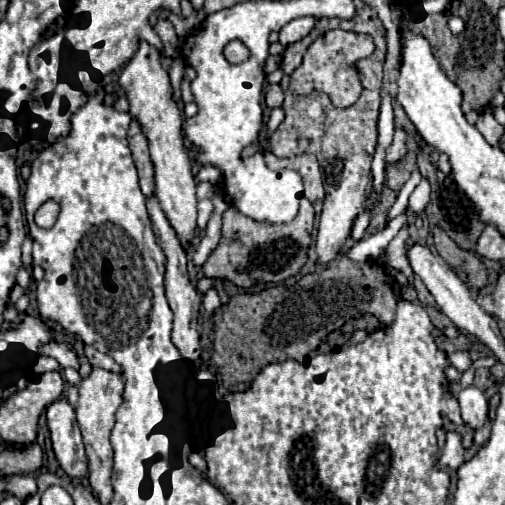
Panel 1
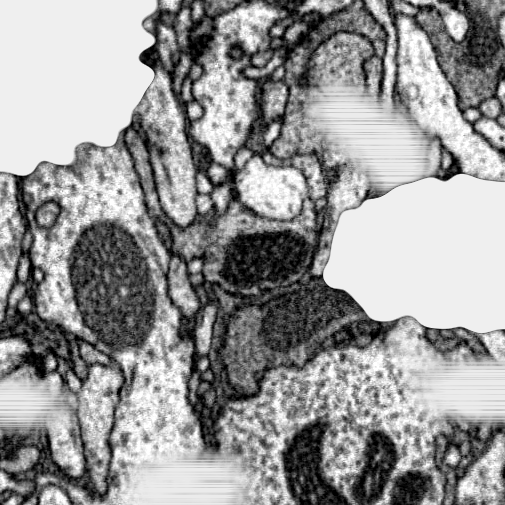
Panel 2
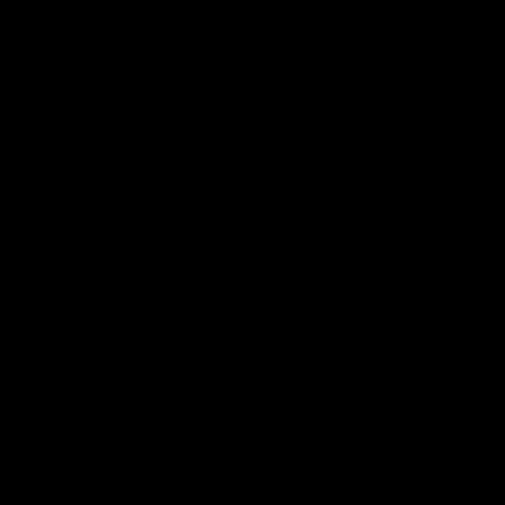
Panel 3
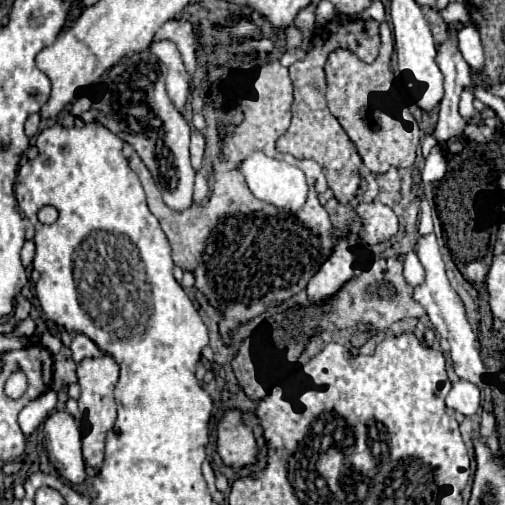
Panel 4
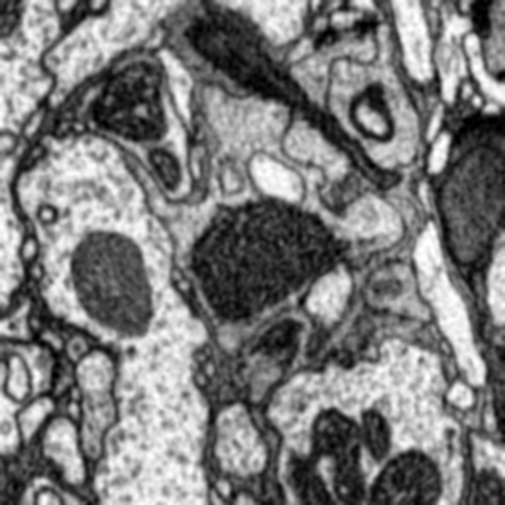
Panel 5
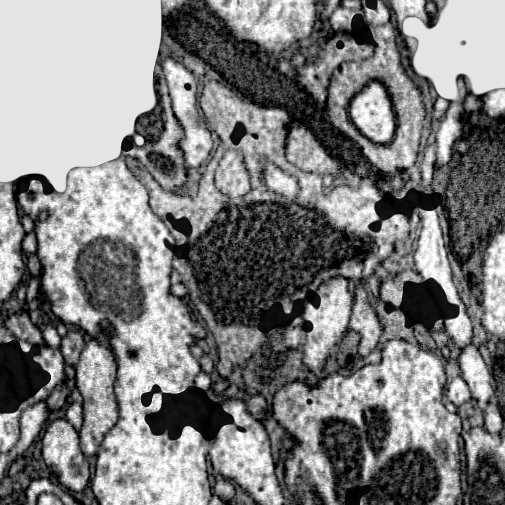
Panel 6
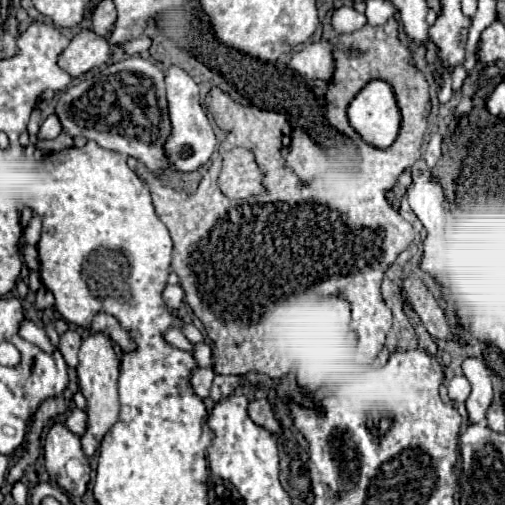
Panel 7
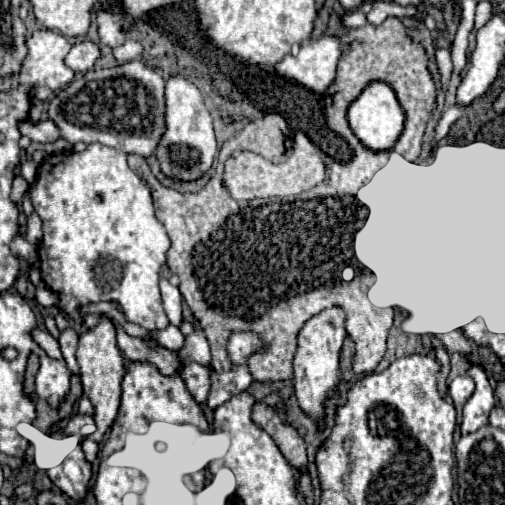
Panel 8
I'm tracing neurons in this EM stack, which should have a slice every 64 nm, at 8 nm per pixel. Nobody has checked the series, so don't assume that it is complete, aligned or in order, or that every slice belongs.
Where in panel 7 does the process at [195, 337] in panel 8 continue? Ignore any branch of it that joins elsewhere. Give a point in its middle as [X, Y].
[203, 353]

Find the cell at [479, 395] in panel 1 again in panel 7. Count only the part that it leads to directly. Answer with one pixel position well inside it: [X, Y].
[459, 387]

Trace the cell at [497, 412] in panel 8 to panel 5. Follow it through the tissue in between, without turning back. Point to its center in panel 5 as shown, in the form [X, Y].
[490, 420]

